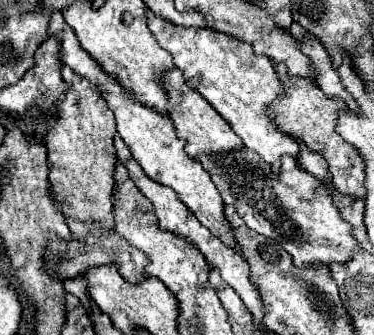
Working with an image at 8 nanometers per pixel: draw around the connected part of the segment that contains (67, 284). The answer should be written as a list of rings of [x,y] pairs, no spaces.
[[[74,277],[74,279],[66,279],[64,281],[64,289],[68,291],[68,293],[72,293],[72,295],[76,295],[82,303],[84,303],[84,307],[88,309],[88,303],[90,303],[90,299],[88,299],[88,289],[86,289],[86,281],[82,281],[82,277]]]

